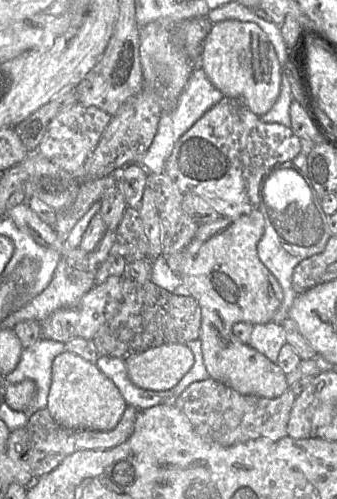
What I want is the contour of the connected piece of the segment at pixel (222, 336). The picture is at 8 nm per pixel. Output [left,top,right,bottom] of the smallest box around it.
[179,209,290,399]

